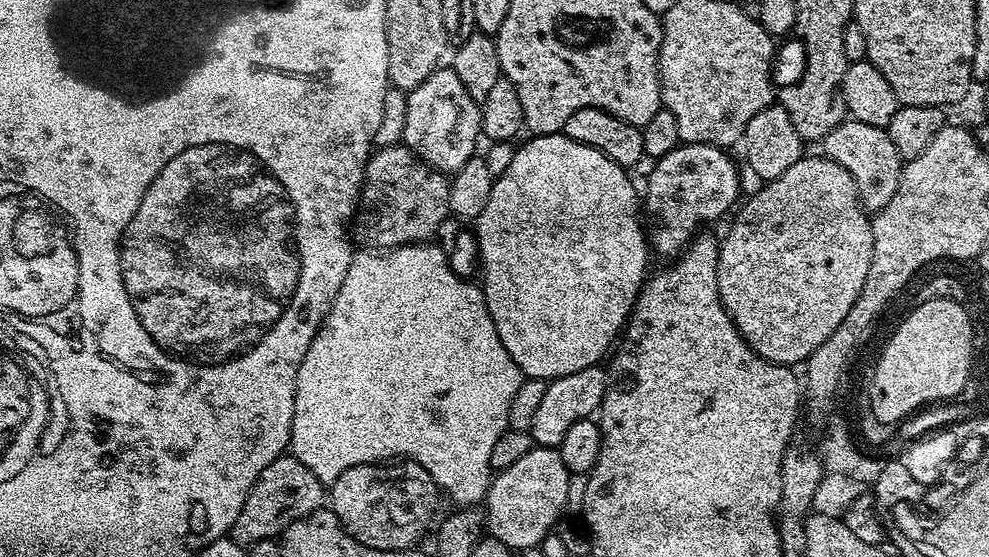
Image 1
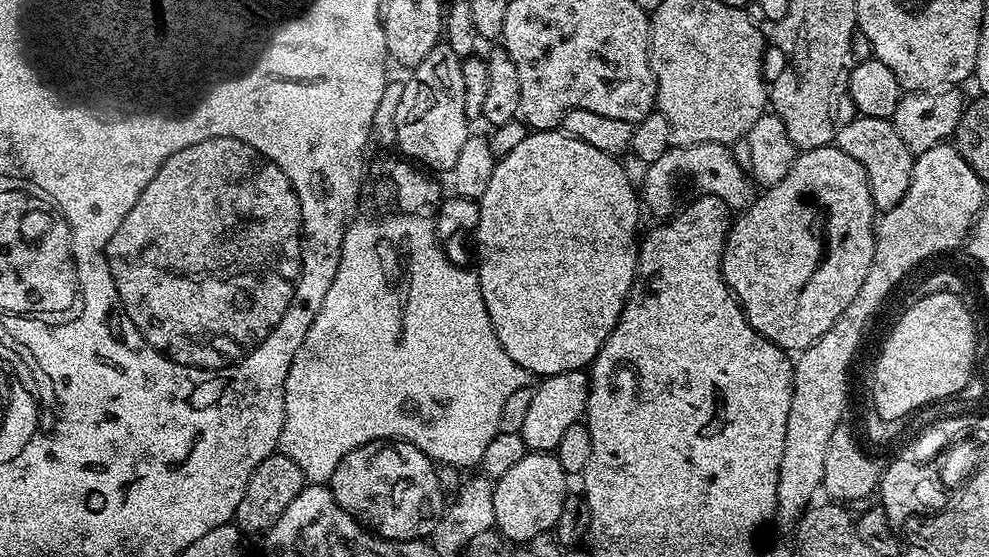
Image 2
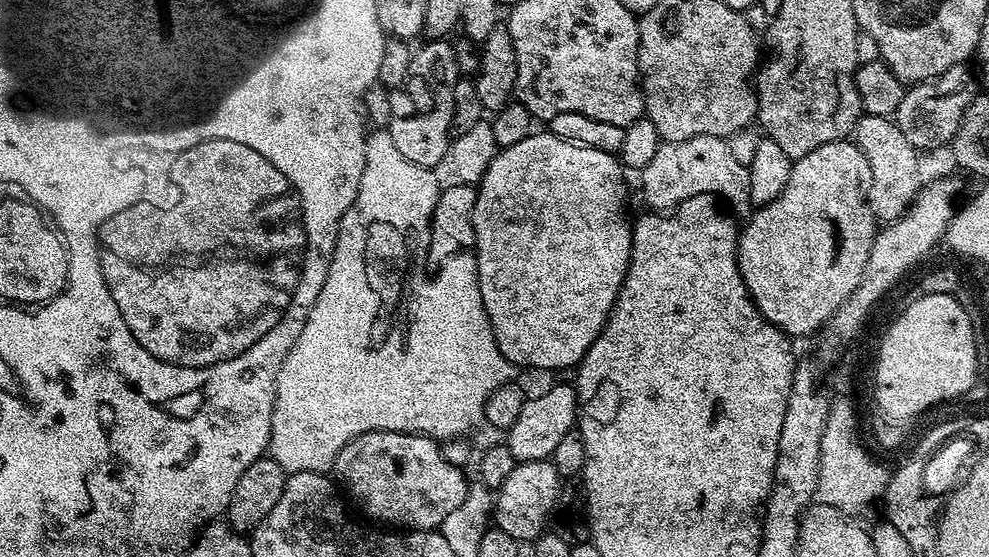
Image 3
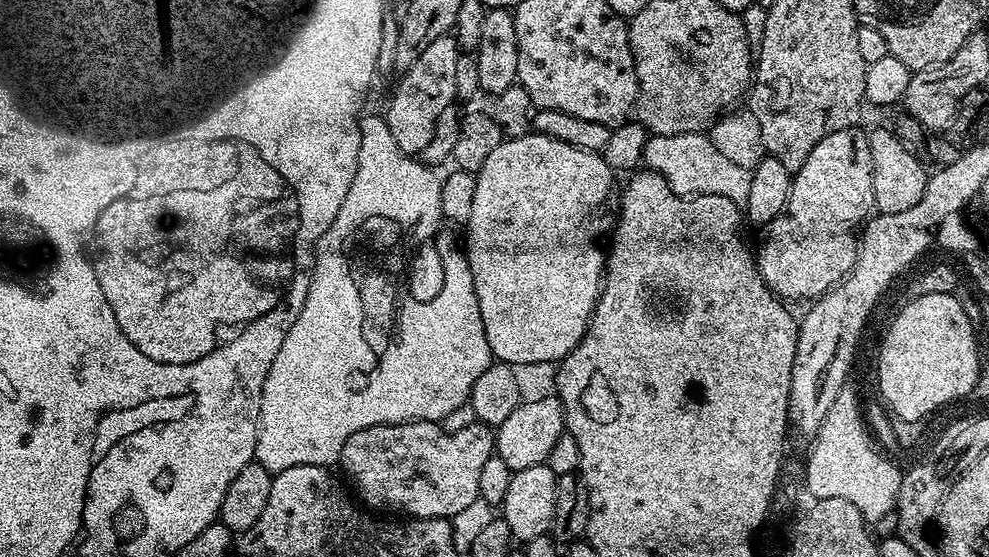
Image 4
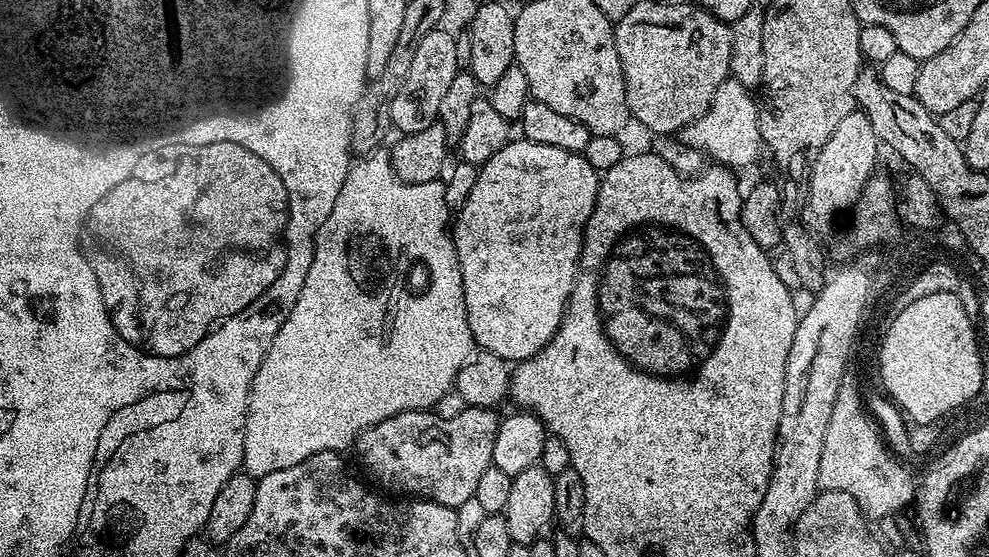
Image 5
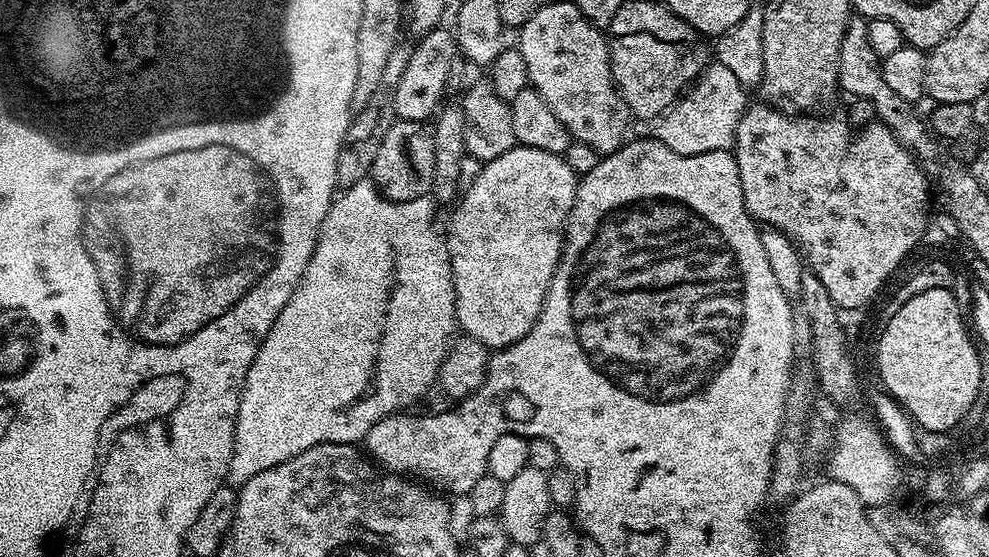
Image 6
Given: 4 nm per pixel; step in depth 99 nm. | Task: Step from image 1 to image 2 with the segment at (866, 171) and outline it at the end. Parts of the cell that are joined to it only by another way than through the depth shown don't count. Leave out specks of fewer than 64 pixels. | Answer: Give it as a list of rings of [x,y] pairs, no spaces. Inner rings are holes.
[[[857,115],[839,131],[836,146],[866,170],[872,202],[877,211],[892,209],[905,196],[912,177],[914,154],[899,137],[891,120]]]

